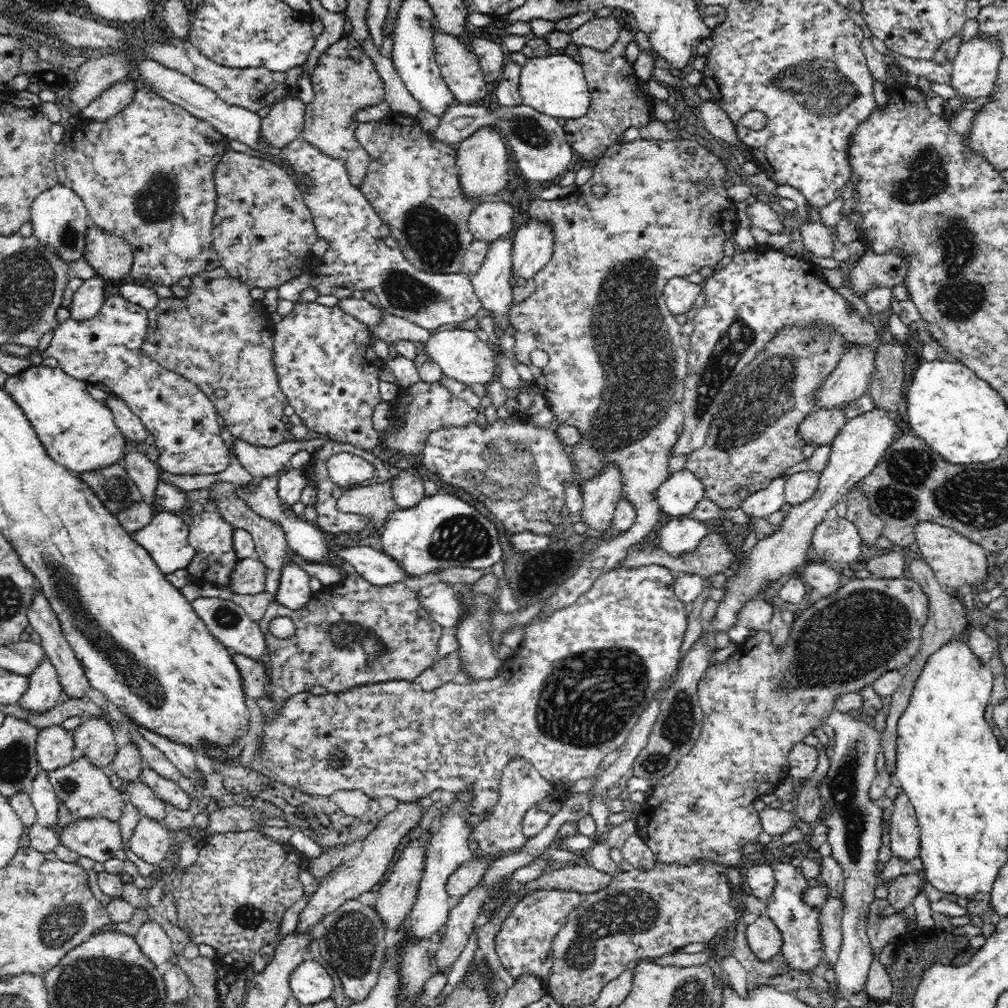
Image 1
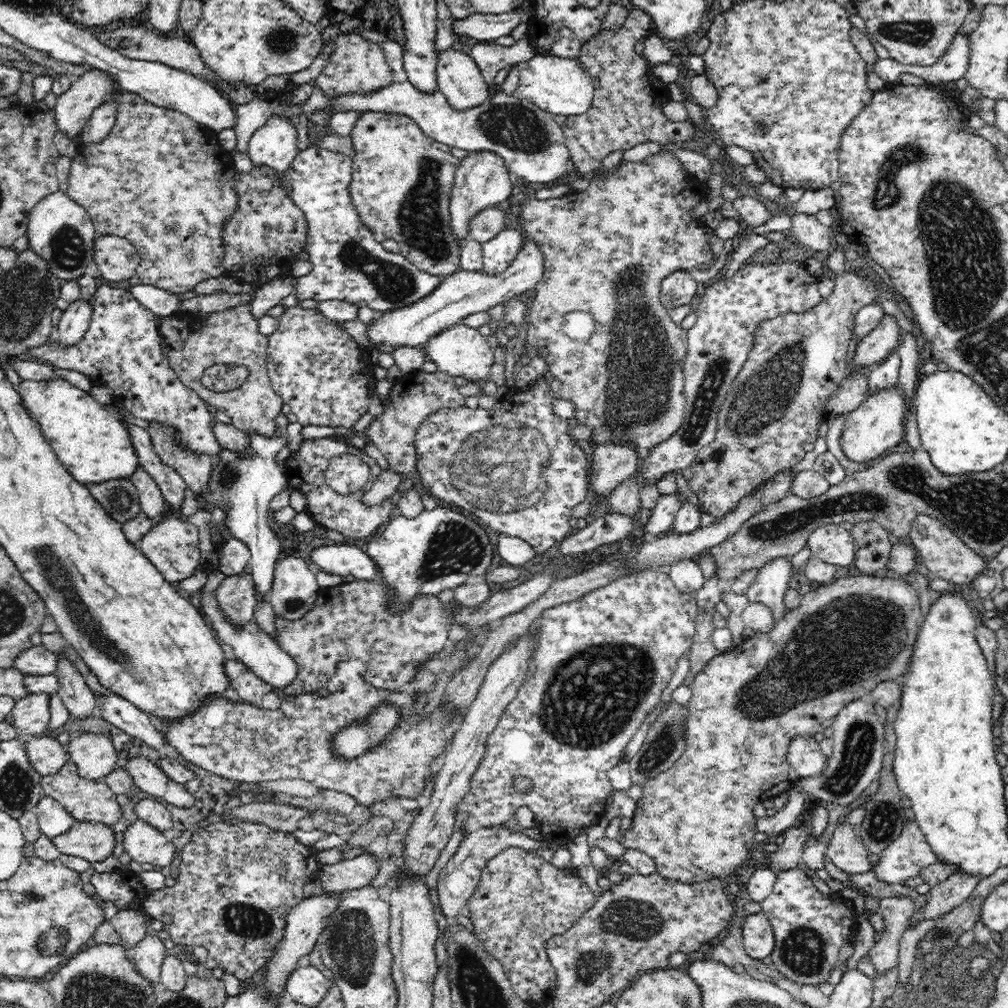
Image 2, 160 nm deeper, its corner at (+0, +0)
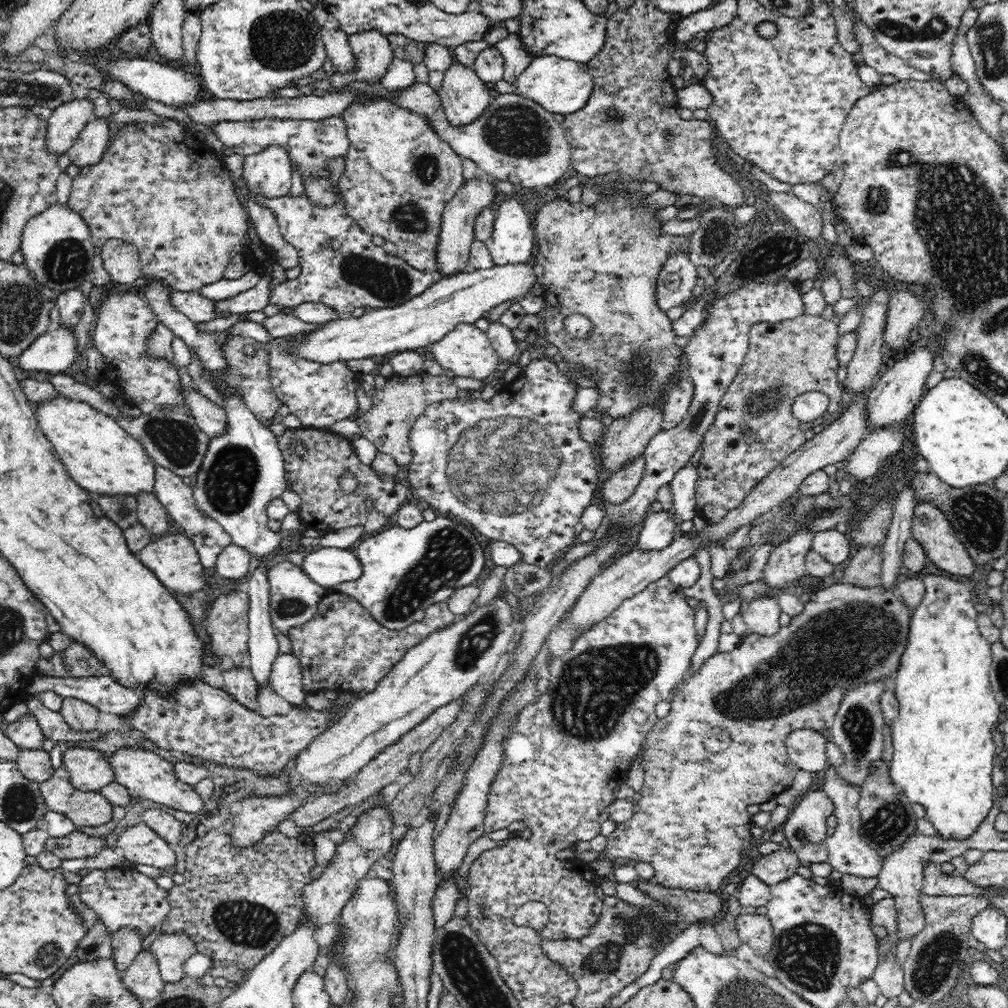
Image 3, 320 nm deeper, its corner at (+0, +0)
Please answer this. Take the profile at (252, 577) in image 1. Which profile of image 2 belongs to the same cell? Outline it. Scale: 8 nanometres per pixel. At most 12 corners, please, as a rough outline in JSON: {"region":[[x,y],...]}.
{"region":[[252,574],[225,576],[215,595],[234,626],[253,620]]}

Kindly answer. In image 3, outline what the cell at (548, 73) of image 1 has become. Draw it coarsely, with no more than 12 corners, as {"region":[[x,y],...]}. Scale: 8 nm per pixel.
{"region":[[533,57],[518,95],[548,112],[583,109],[593,91],[585,63]]}

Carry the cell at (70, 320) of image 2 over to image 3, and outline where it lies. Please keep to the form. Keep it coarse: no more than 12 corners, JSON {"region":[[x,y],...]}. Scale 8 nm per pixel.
{"region":[[74,328],[36,338],[18,366],[38,374],[67,374],[76,366]]}

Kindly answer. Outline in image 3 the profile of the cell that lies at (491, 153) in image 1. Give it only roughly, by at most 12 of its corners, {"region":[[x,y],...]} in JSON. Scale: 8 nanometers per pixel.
{"region":[[488,180],[461,183],[448,200],[436,278],[468,270],[476,217],[492,204]]}

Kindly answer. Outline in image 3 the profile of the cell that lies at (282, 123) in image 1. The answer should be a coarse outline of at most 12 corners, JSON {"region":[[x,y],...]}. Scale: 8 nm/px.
{"region":[[270,143],[244,157],[250,197],[288,195],[290,154]]}

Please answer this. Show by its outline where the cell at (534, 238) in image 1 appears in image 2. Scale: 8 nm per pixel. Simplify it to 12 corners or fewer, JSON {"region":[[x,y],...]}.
{"region":[[526,238],[495,277],[458,271],[430,297],[367,326],[374,347],[423,347],[467,316],[534,290],[544,252]]}

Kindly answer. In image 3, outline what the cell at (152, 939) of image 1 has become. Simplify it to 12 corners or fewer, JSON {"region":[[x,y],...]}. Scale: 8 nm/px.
{"region":[[141,950],[122,972],[140,1000],[164,992],[154,953]]}

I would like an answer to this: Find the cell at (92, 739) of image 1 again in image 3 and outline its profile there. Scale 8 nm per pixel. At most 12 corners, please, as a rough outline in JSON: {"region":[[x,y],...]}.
{"region":[[69,748],[63,767],[80,791],[115,781],[106,754]]}

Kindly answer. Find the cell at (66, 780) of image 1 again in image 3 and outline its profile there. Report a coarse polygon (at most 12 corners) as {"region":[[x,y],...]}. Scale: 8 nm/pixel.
{"region":[[63,766],[40,783],[47,810],[76,826],[110,822],[112,805]]}

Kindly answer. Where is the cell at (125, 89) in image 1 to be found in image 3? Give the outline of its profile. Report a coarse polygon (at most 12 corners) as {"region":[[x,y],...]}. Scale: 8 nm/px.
{"region":[[95,118],[68,149],[79,169],[96,166],[111,140],[112,125]]}

